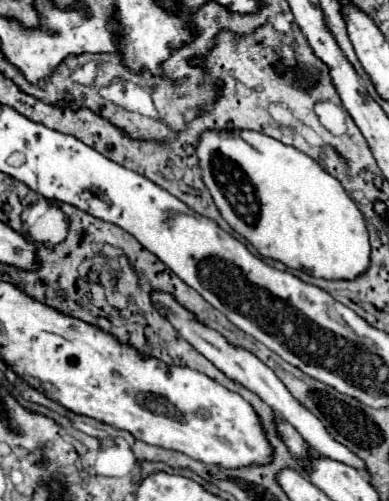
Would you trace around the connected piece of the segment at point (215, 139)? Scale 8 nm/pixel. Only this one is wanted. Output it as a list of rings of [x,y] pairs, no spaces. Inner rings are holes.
[[[204,130],[196,144],[196,156],[202,182],[212,194],[222,218],[264,258],[282,262],[288,268],[306,270],[324,280],[356,280],[356,276],[368,270],[370,242],[362,212],[342,184],[308,154],[254,130]]]

